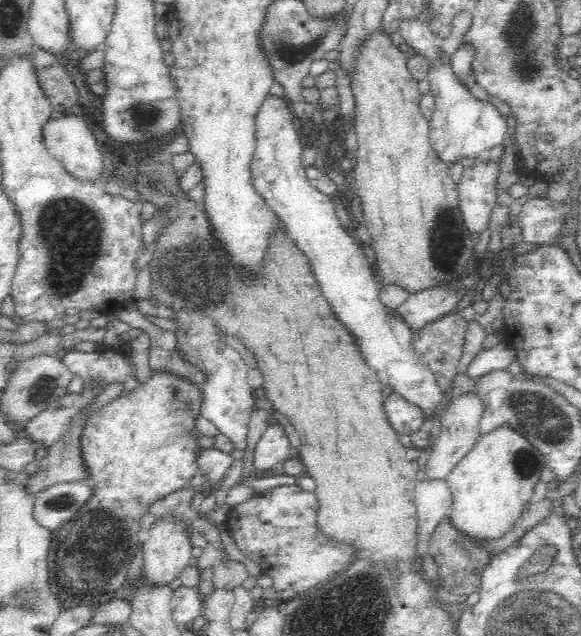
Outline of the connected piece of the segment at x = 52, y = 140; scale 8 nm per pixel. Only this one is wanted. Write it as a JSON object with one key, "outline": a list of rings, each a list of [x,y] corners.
{"outline":[[[62,114],[52,116],[42,126],[42,142],[46,150],[58,159],[62,166],[76,178],[96,181],[98,174],[102,172],[102,152],[99,148],[96,136],[92,134],[84,118],[78,114]]]}

